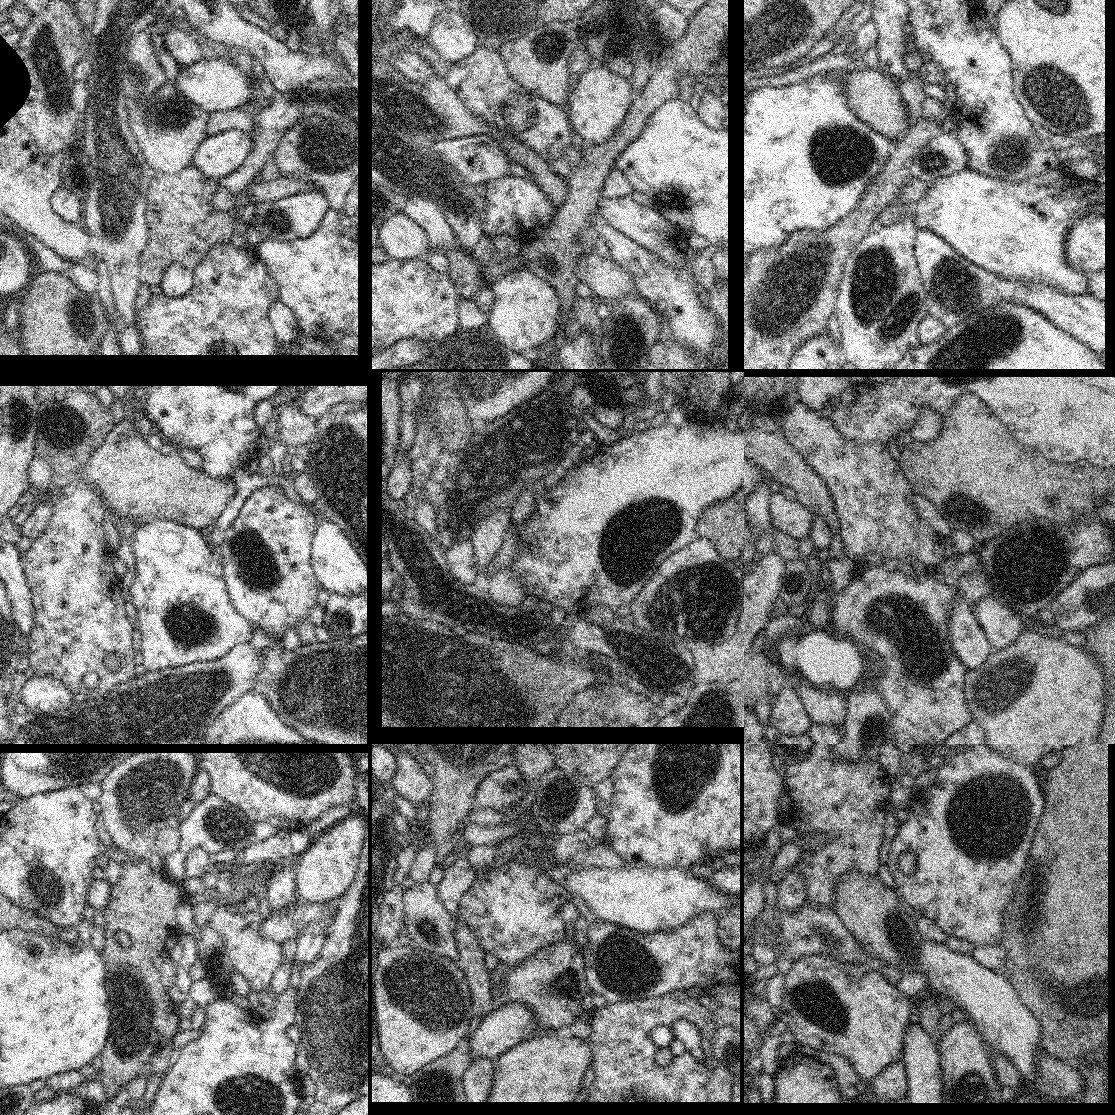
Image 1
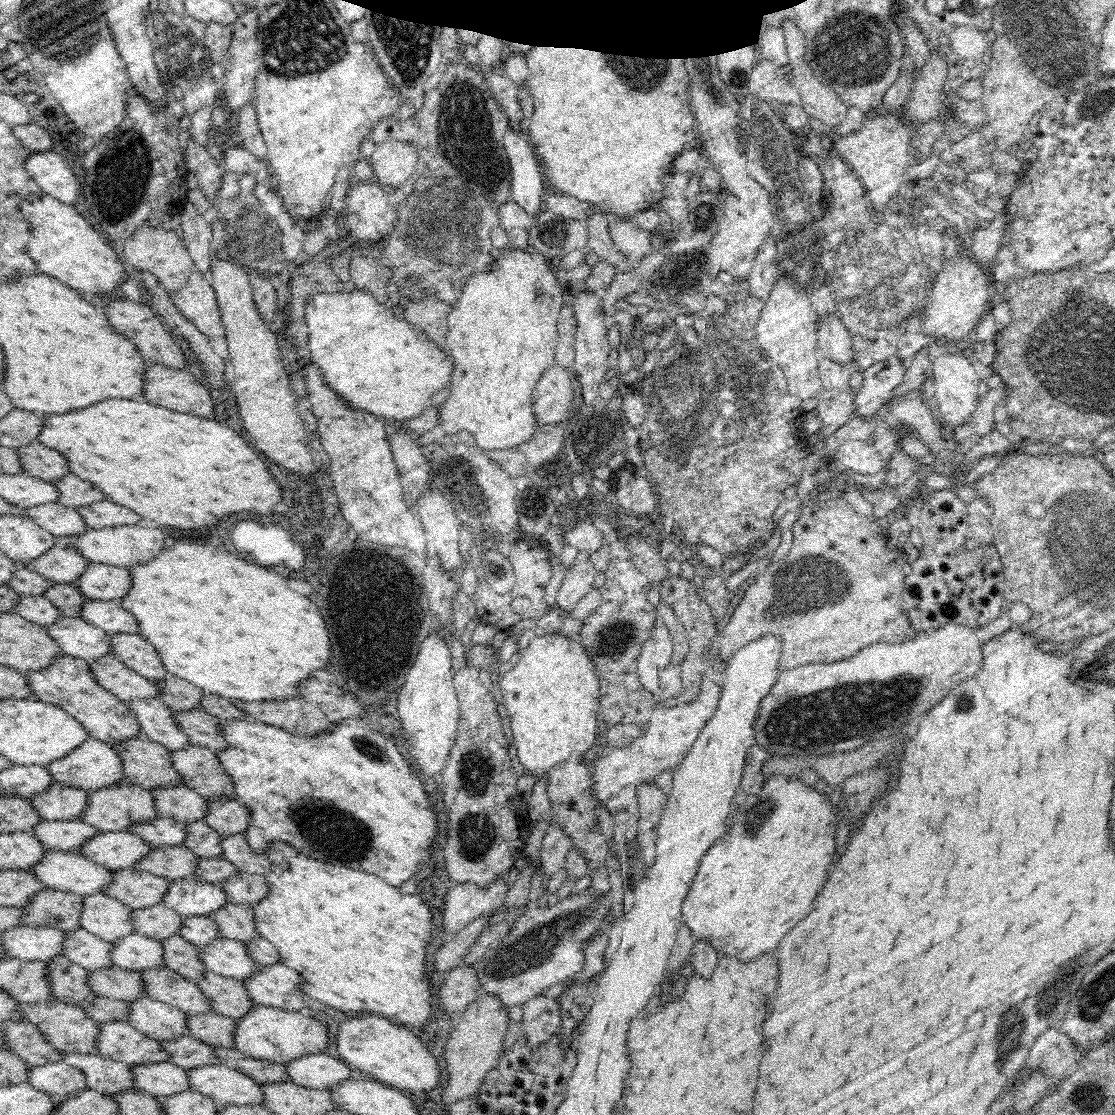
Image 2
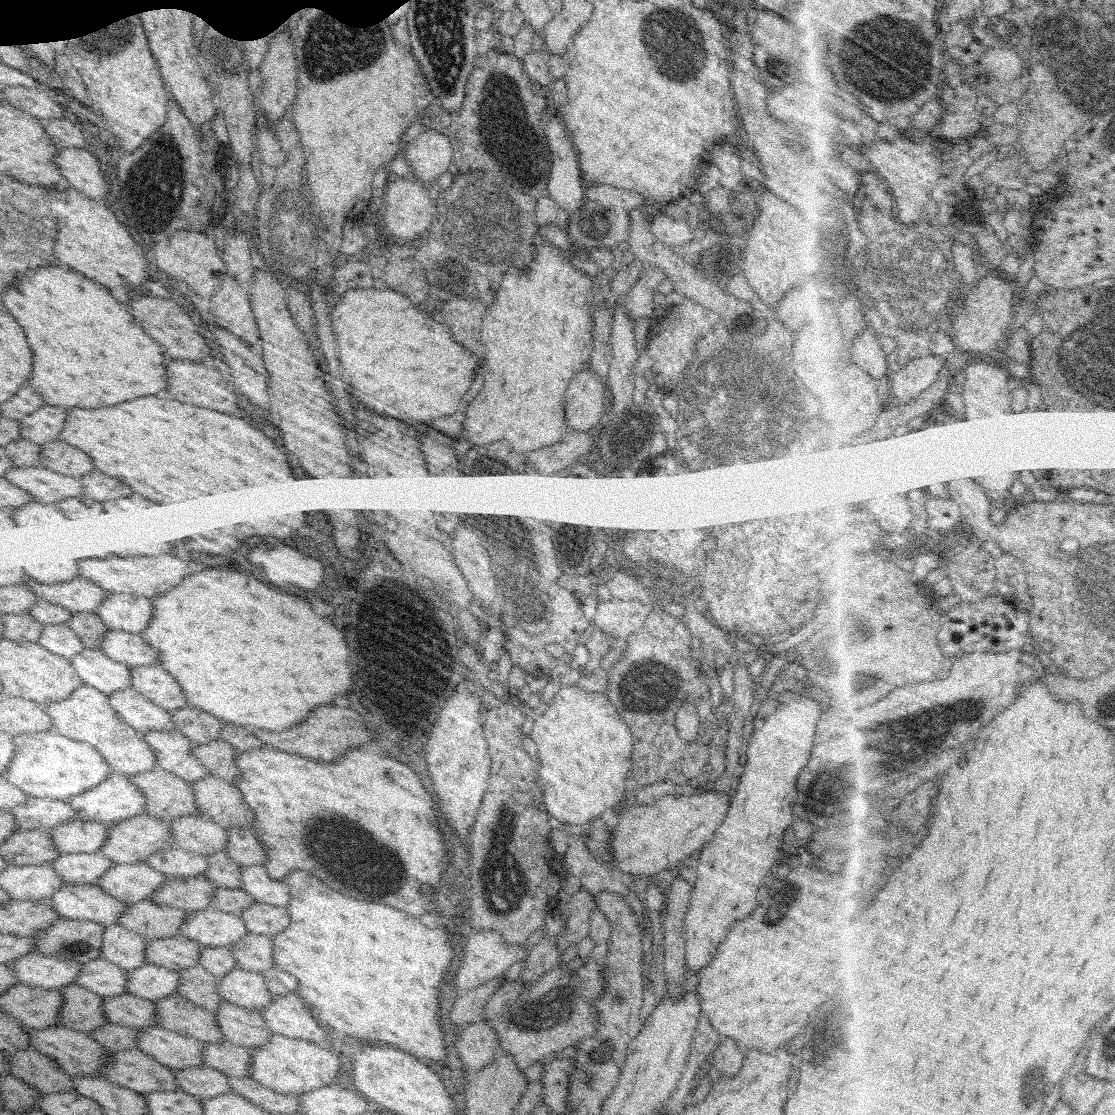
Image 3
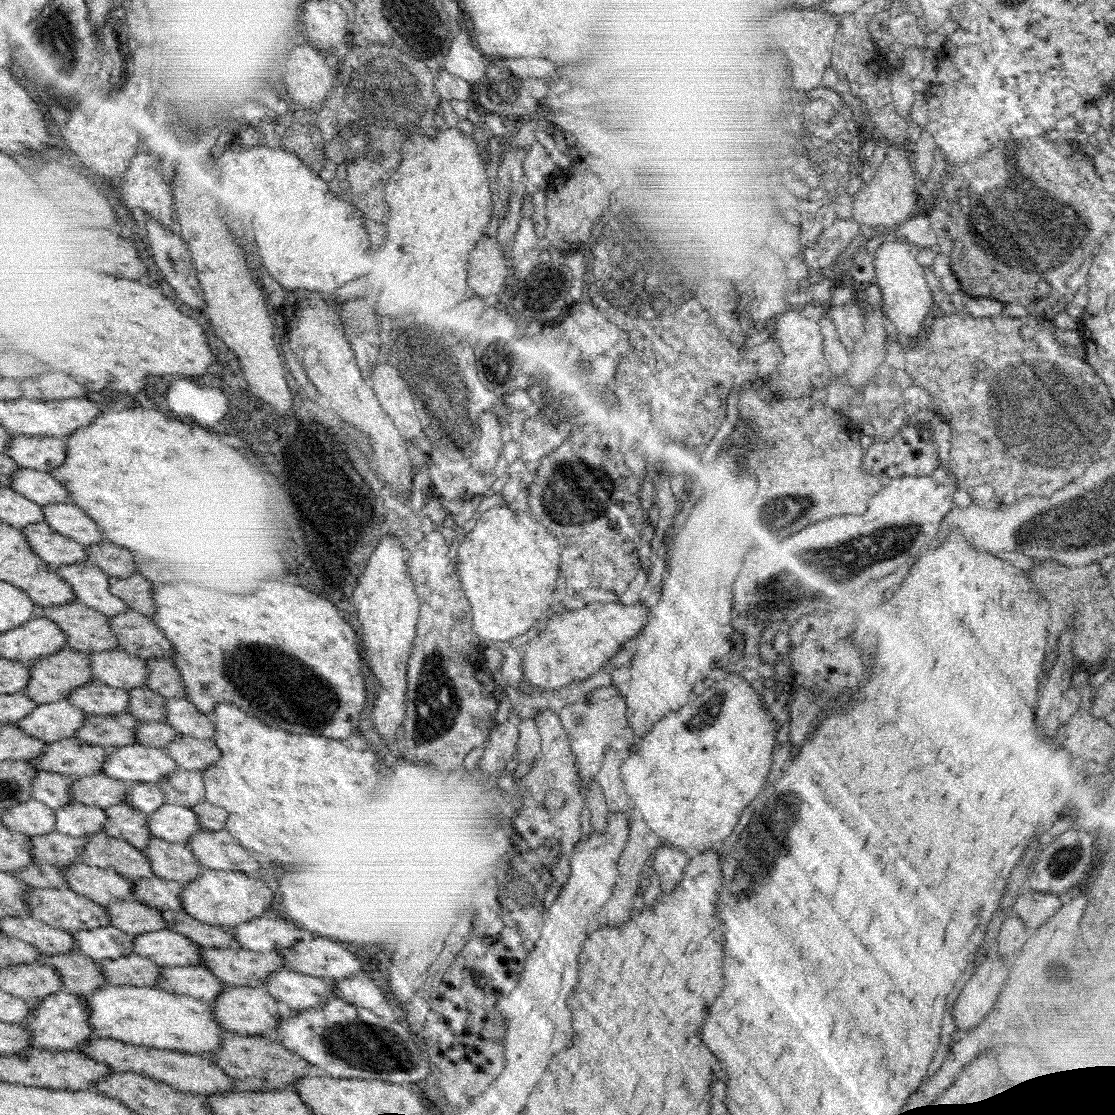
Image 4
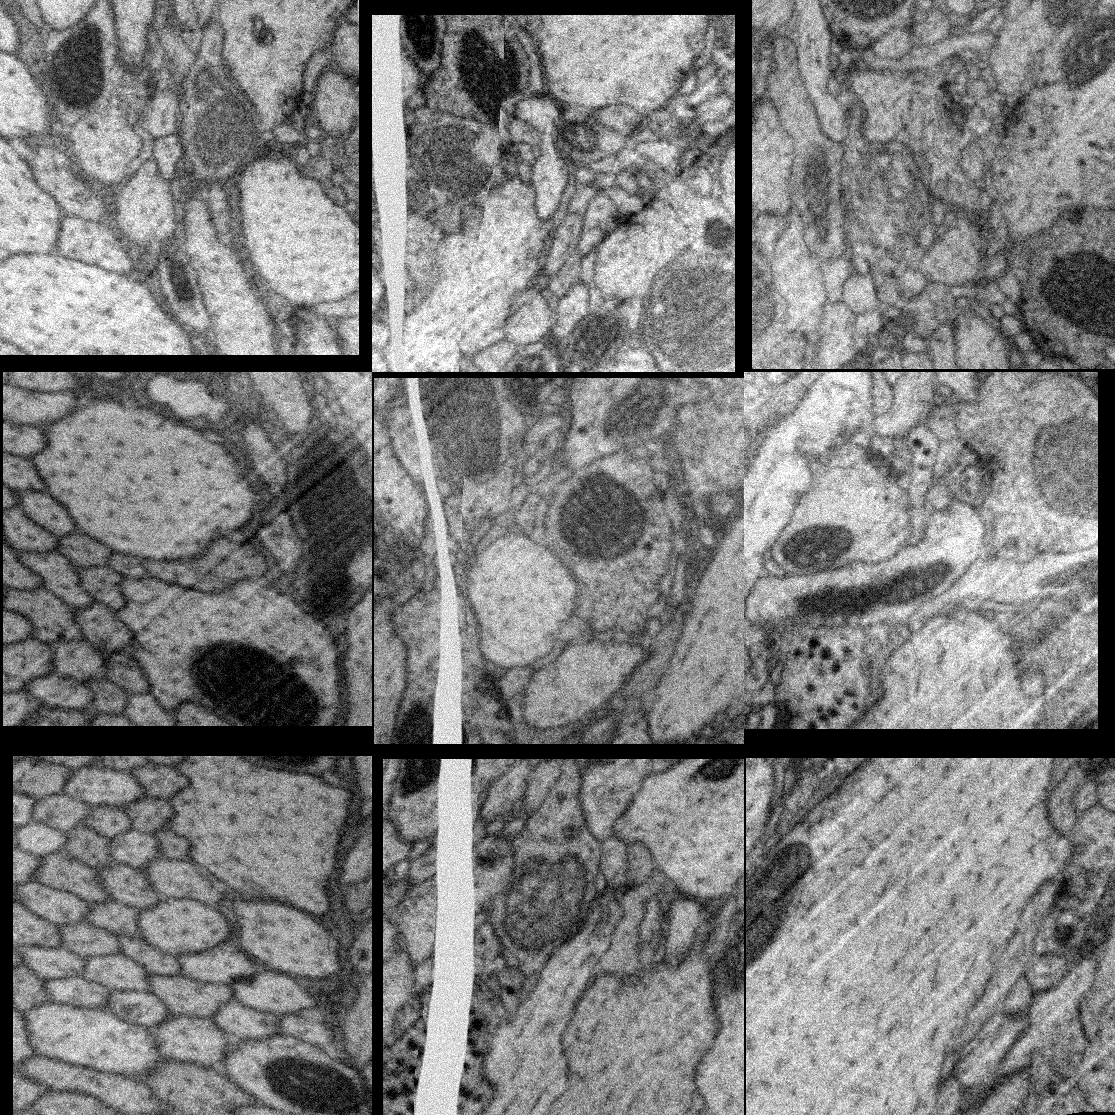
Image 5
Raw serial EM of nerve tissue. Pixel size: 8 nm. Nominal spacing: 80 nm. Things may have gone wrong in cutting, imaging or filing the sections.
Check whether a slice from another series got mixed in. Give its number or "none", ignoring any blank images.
1

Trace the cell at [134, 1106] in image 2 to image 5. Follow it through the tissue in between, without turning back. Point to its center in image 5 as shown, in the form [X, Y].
[25, 988]

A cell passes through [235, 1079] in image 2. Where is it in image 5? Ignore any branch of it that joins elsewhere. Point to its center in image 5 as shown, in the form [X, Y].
[118, 972]

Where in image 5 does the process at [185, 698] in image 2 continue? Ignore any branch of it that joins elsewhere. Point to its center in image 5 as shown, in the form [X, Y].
[82, 552]

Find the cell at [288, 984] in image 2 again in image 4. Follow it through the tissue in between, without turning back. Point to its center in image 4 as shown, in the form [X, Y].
[213, 849]

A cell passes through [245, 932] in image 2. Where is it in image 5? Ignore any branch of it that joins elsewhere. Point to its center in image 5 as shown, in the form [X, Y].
[148, 814]

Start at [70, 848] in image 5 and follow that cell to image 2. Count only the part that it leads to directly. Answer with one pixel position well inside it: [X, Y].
[183, 958]

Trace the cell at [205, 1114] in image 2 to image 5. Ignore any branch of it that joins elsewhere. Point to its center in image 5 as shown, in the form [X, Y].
[76, 991]

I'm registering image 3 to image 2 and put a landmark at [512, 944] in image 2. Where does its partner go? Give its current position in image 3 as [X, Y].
[541, 996]

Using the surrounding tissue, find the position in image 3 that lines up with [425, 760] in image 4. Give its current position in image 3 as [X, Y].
[488, 939]

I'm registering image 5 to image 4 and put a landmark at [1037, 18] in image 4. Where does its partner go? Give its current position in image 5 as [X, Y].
[1110, 86]

